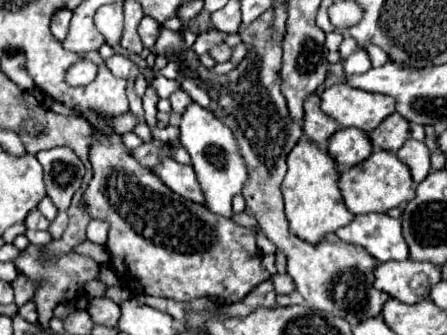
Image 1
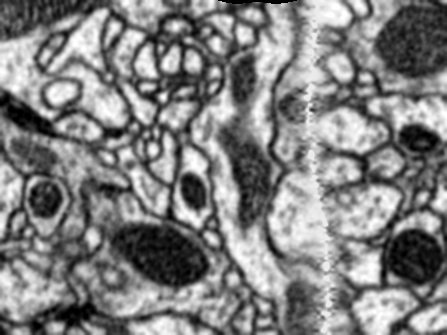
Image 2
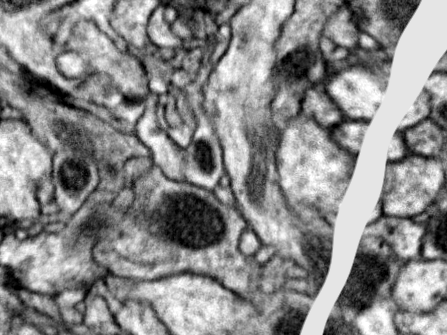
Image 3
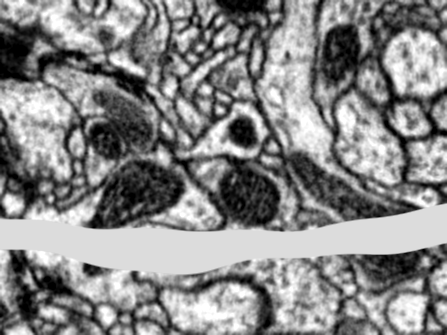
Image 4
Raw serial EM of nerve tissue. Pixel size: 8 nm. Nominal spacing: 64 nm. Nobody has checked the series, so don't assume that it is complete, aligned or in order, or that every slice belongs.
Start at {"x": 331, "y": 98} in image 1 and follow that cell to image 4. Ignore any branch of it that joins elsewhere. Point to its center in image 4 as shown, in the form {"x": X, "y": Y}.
{"x": 412, "y": 60}

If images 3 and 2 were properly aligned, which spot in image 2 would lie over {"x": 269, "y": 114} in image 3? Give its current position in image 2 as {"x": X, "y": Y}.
{"x": 265, "y": 158}

